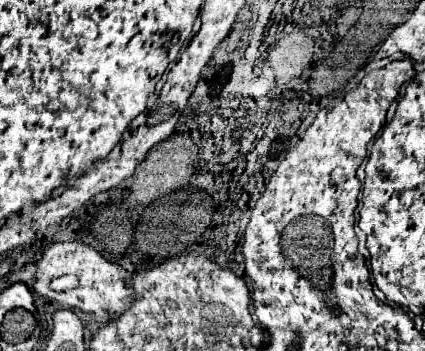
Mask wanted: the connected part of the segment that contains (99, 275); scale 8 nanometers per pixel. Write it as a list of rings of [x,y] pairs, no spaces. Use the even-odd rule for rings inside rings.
[[[56,242],[50,248],[46,248],[42,258],[36,262],[34,292],[60,302],[64,308],[78,308],[88,314],[116,314],[124,310],[124,302],[130,302],[128,290],[124,286],[124,276],[126,270],[122,270],[118,264],[108,262],[106,258],[102,258],[100,252],[84,246],[82,242]],[[66,274],[74,274],[78,278],[78,286],[74,290],[62,292],[50,290],[50,282]]]

